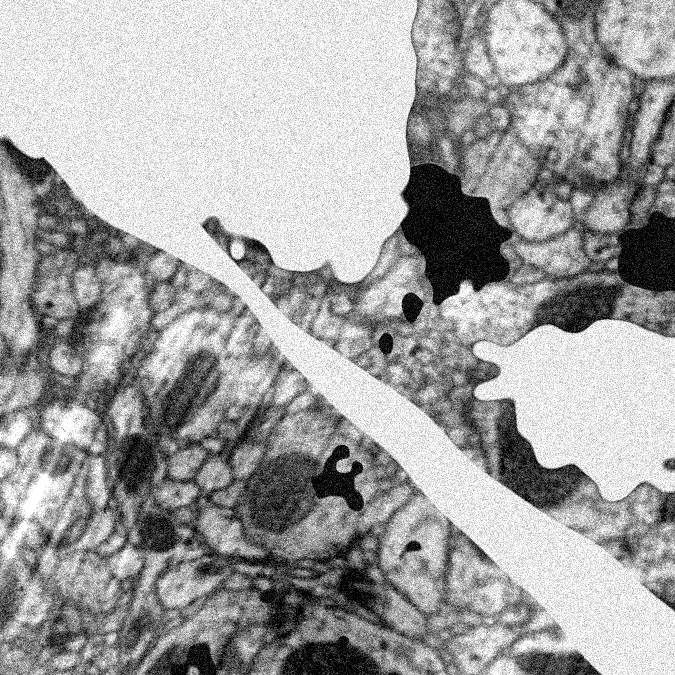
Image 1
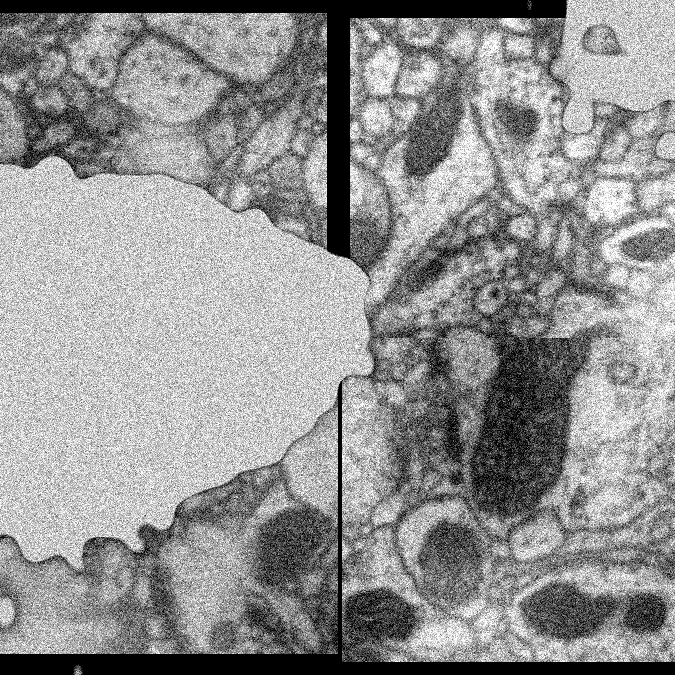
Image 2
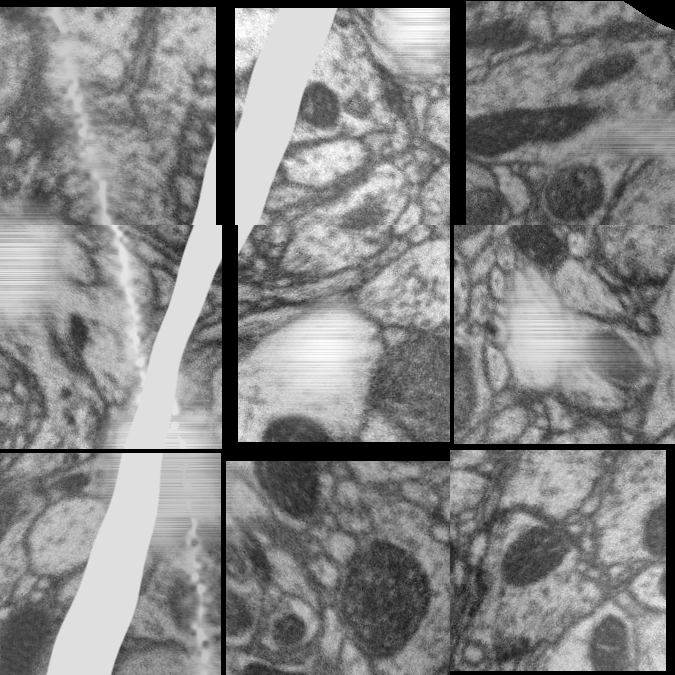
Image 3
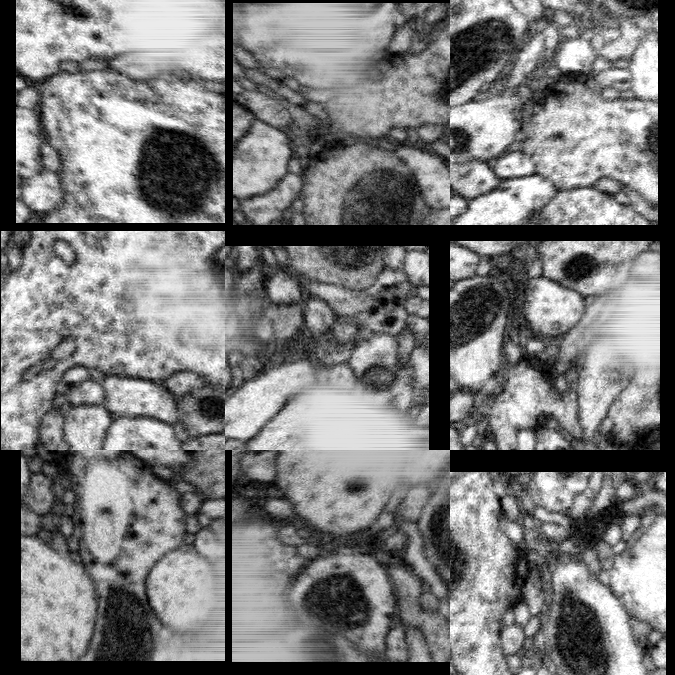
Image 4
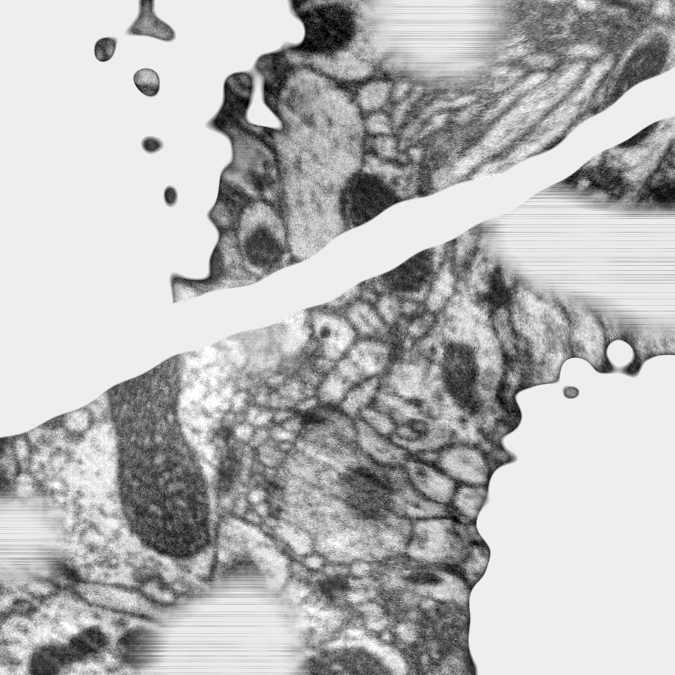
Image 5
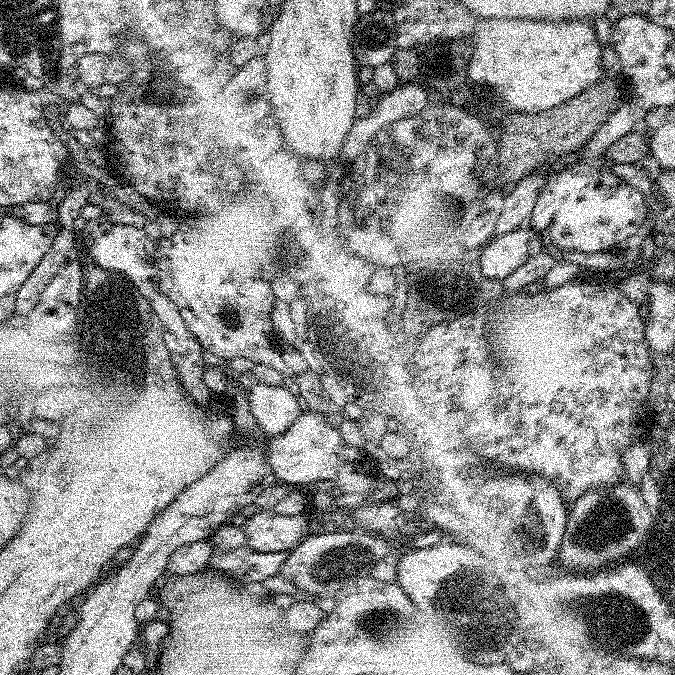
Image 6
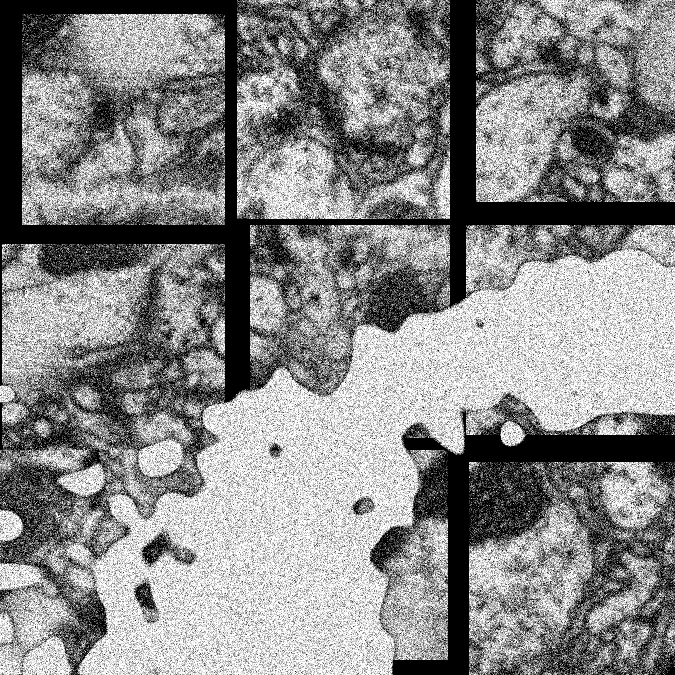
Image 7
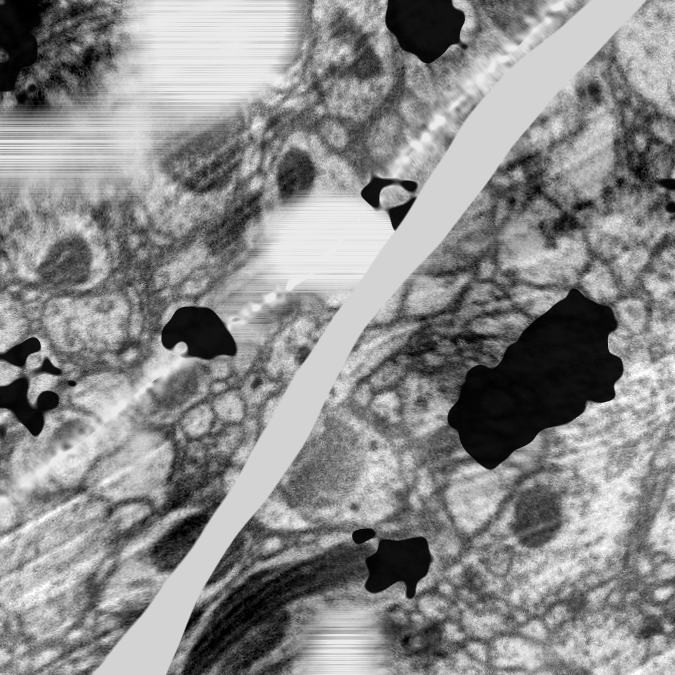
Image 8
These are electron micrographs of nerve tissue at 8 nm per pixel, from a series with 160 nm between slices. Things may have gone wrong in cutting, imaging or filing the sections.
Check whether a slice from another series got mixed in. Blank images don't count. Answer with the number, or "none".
none

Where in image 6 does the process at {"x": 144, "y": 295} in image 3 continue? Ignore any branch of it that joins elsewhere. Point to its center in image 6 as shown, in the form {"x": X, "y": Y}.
{"x": 509, "y": 253}

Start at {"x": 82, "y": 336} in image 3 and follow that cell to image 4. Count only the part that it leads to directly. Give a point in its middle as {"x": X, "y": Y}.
{"x": 144, "y": 449}

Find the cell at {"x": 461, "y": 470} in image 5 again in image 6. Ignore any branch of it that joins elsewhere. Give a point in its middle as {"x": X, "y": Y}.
{"x": 273, "y": 408}

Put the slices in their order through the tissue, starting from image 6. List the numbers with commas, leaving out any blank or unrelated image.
6, 7, 2, 5, 1, 4, 8, 3

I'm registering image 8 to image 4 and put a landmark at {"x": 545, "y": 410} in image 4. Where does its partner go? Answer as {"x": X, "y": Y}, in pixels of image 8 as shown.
{"x": 93, "y": 317}

